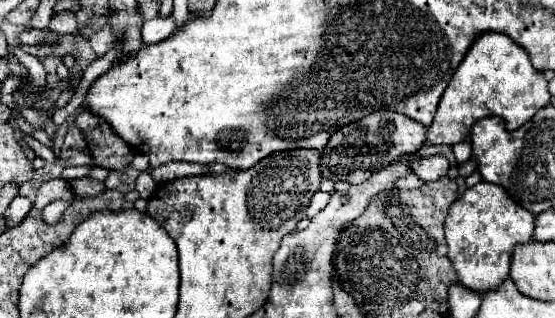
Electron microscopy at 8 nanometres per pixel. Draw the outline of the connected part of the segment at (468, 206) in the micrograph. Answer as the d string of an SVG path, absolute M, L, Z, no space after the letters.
M479 181L469 187L451 205L445 219L449 259L457 271L459 283L477 293L497 289L509 277L513 247L519 243L529 243L533 239L533 227L535 215L517 205L501 185Z

